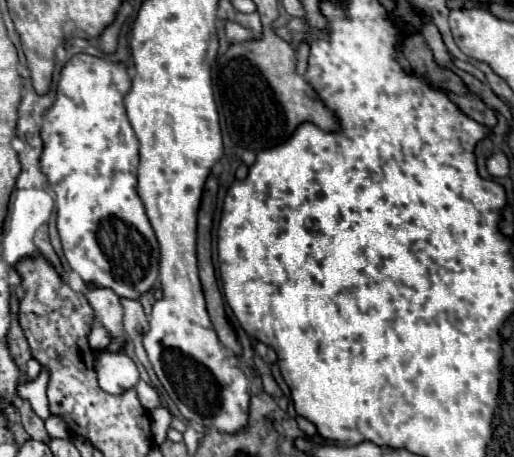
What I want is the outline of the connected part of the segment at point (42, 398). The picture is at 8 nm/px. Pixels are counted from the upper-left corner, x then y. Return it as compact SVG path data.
M42 369L40 377L36 381L26 381L27 384L20 384L16 389L18 397L27 399L34 409L34 413L40 419L48 419L48 399L46 399L46 383L48 383L48 371Z

